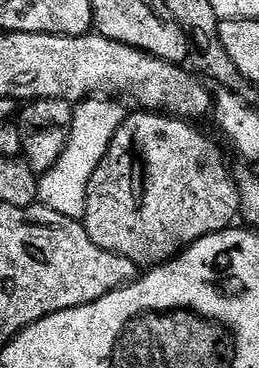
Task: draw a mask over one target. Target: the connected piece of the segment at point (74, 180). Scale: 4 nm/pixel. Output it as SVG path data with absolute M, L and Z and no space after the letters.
M100 95L74 106L69 143L61 159L57 159L57 163L39 177L38 204L57 211L57 215L65 215L74 221L83 220L89 179L93 179L93 171L97 171L101 159L105 159L105 151L109 151L109 143L113 143L113 135L117 135L117 127L121 127L125 116L125 110L118 104L122 105L118 100Z

